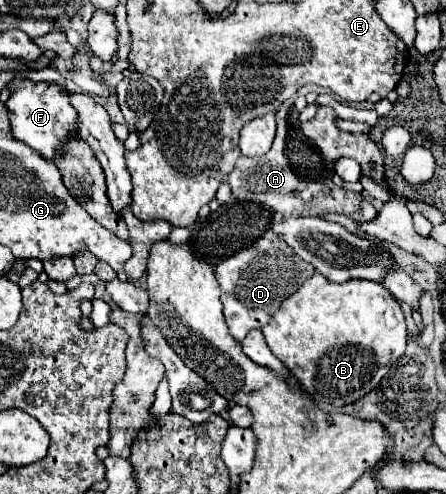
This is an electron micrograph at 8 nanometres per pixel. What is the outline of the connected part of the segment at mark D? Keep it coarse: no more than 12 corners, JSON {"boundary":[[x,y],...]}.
{"boundary":[[274,231],[216,267],[234,339],[312,275]]}

